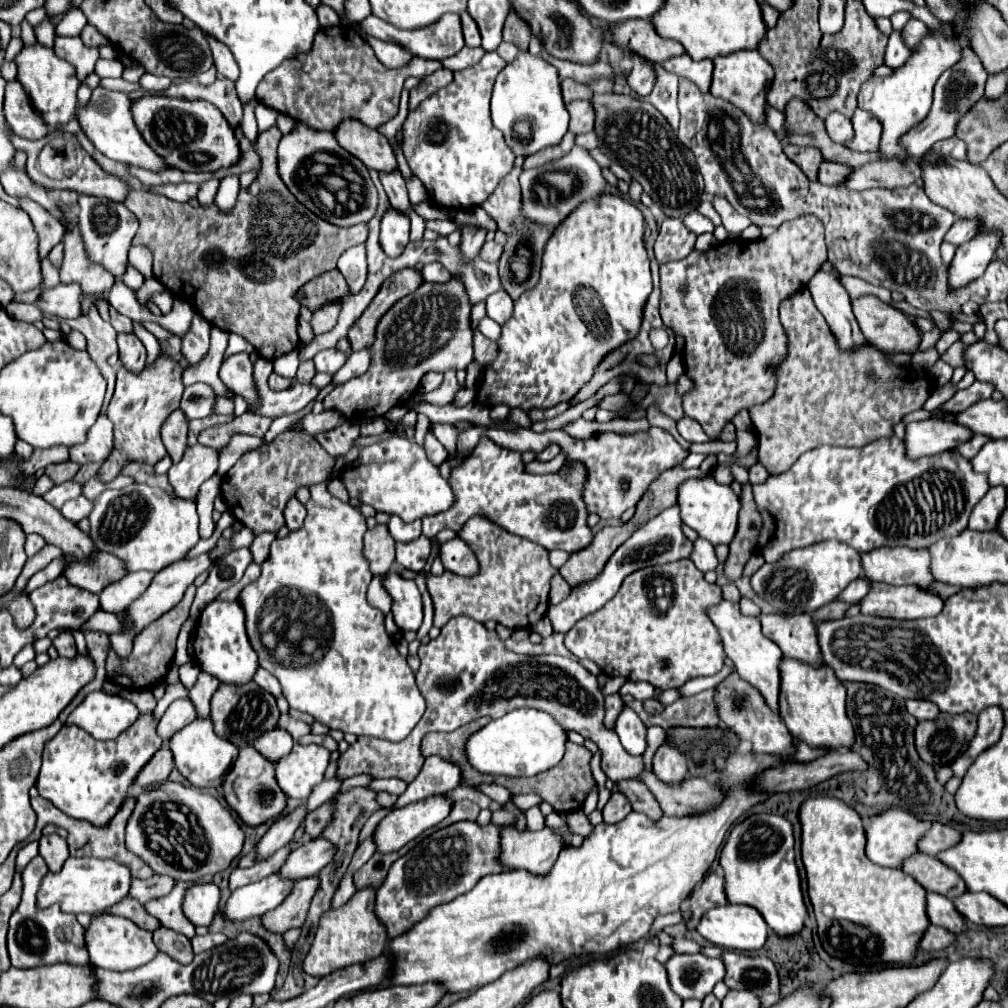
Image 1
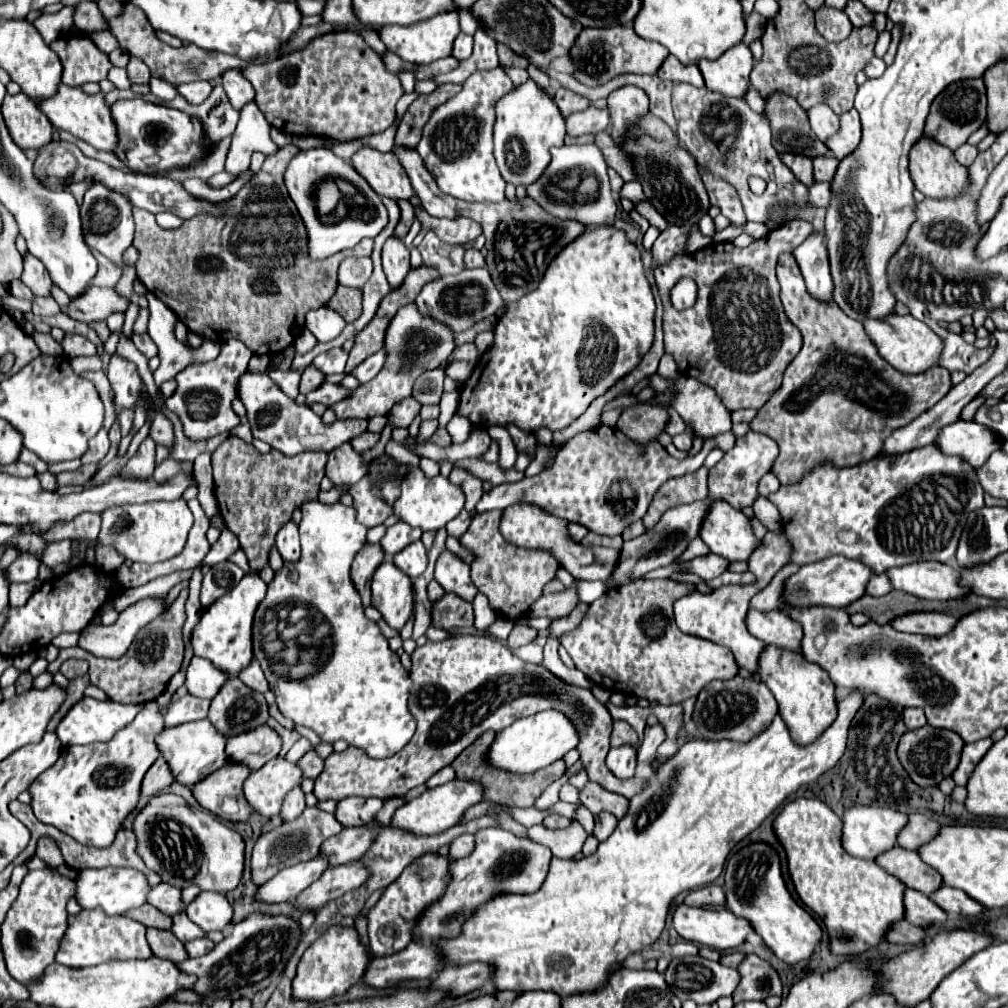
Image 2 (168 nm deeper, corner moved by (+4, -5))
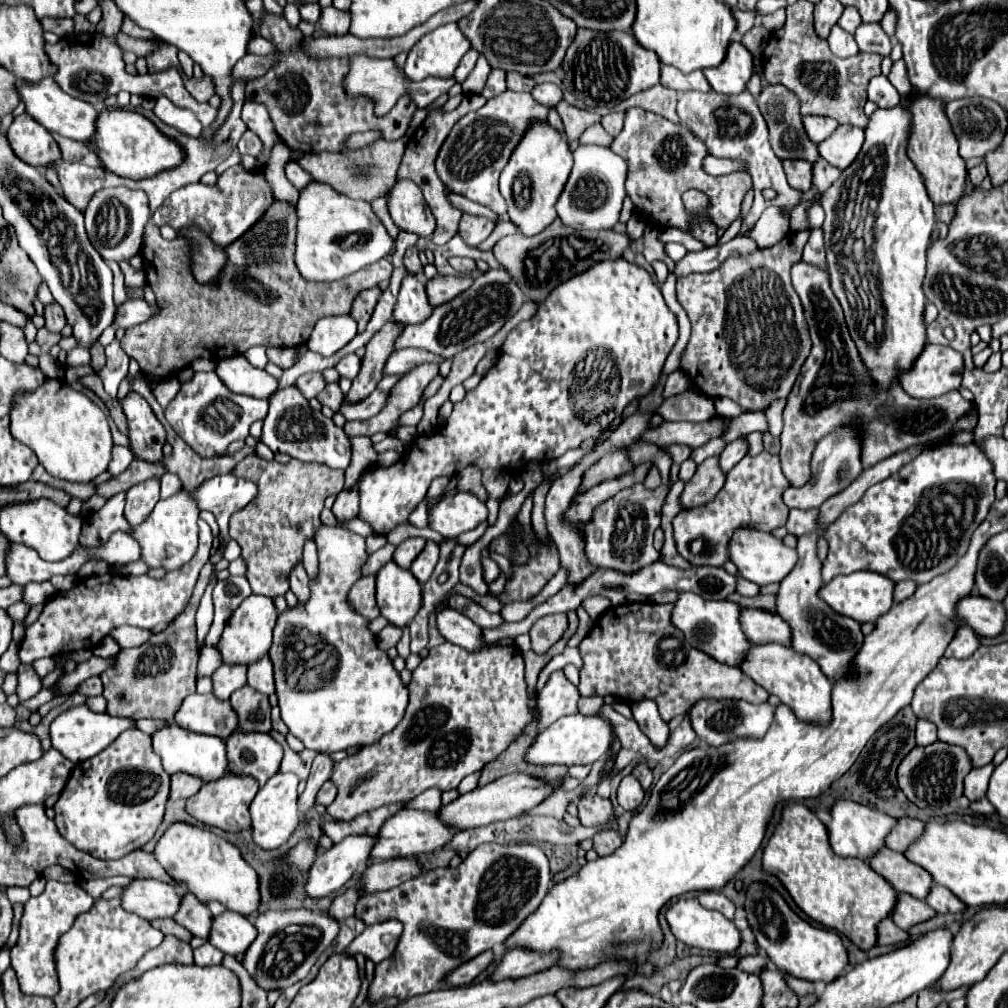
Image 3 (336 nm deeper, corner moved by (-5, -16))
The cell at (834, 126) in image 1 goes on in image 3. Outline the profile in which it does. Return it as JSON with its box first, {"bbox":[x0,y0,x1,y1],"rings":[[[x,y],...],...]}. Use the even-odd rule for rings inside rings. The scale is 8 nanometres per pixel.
{"bbox":[803,116,837,144],"rings":[[[803,116],[803,126],[809,140],[819,144],[821,140],[825,140],[825,136],[833,132],[833,128],[837,128],[837,122],[827,116]]]}

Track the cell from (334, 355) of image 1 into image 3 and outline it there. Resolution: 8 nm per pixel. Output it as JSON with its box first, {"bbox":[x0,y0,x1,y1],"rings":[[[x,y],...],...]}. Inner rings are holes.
{"bbox":[335,354,361,380],"rings":[[[347,354],[347,356],[343,356],[343,358],[339,360],[339,364],[337,364],[335,368],[337,368],[337,372],[339,372],[341,376],[353,380],[353,378],[359,374],[359,370],[361,370],[361,358],[359,358],[357,354]]]}

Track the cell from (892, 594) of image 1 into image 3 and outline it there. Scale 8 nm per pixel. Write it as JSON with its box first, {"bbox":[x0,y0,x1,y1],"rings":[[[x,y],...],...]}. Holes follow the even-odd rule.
{"bbox":[945,626,981,658],"rings":[[[963,626],[957,630],[951,644],[947,646],[945,656],[947,658],[969,658],[969,656],[973,656],[973,652],[979,646],[981,646],[981,642],[979,642],[979,636],[973,632],[973,628]]]}

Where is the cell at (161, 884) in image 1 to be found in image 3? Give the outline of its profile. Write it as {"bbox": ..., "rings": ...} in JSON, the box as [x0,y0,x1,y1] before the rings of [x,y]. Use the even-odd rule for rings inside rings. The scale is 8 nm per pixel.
{"bbox":[175,894,213,940],"rings":[[[185,894],[183,904],[181,904],[181,912],[177,912],[175,920],[177,920],[177,924],[185,926],[193,936],[199,936],[199,938],[205,938],[205,940],[209,938],[213,914],[193,894]]]}

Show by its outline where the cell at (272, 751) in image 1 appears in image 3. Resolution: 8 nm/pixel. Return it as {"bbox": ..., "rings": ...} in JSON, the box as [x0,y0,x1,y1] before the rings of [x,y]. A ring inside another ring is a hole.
{"bbox":[227,732,283,786],"rings":[[[233,732],[227,740],[229,772],[237,776],[253,776],[263,786],[277,770],[283,748],[263,732]]]}

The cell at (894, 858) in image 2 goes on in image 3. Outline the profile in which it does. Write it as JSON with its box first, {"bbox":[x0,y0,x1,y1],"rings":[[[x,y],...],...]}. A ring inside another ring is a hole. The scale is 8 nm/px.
{"bbox":[867,848,933,900],"rings":[[[879,848],[879,852],[875,852],[867,862],[897,892],[909,892],[911,896],[925,900],[929,888],[933,886],[933,878],[923,868],[917,868],[913,862],[905,860],[901,852]]]}

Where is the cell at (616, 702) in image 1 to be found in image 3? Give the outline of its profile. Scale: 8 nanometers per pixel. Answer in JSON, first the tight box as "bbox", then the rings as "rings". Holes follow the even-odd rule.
{"bbox":[633,762,653,792],"rings":[[[639,762],[639,764],[635,766],[633,776],[639,780],[639,784],[641,784],[641,788],[643,788],[645,792],[651,790],[651,784],[653,784],[653,772],[647,768],[645,762]]]}

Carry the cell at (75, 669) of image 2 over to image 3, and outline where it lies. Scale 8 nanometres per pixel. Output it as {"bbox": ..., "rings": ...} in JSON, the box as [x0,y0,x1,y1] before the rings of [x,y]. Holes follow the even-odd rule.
{"bbox":[77,676,103,696],"rings":[[[91,676],[89,680],[85,680],[85,682],[79,686],[77,692],[83,694],[83,696],[99,696],[99,694],[103,692],[101,678],[99,678],[99,676]]]}

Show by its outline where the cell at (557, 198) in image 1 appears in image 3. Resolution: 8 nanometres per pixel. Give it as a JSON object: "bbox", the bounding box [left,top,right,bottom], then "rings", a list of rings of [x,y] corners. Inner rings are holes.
{"bbox":[557,144,627,230],"rings":[[[579,144],[573,152],[575,164],[565,184],[565,190],[557,202],[557,216],[563,224],[571,228],[585,228],[585,230],[605,230],[613,228],[619,222],[621,204],[625,198],[625,178],[627,178],[627,162],[617,156],[611,148],[595,146],[595,144]]]}

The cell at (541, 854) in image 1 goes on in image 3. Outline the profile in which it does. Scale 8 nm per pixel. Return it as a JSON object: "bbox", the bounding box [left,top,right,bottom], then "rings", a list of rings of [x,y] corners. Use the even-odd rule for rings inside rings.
{"bbox":[355,844,551,1002],"rings":[[[481,844],[457,868],[449,868],[449,866],[435,868],[397,888],[363,896],[357,902],[355,916],[365,926],[373,926],[387,920],[399,920],[403,924],[403,934],[399,938],[399,944],[393,956],[375,964],[367,1000],[369,1002],[381,1002],[385,998],[407,1000],[407,998],[437,990],[445,982],[445,976],[451,970],[471,960],[473,956],[485,950],[491,950],[497,944],[503,944],[521,926],[521,922],[537,910],[537,906],[547,894],[549,884],[551,884],[549,860],[539,846],[535,844],[505,844],[505,846]]]}

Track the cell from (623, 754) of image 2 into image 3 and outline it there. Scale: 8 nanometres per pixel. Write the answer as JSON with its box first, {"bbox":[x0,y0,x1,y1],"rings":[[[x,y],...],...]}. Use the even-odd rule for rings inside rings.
{"bbox":[617,776,645,812],"rings":[[[625,776],[621,780],[619,792],[617,792],[617,800],[619,800],[621,808],[635,812],[643,804],[643,798],[645,798],[645,792],[643,792],[641,784],[635,780],[635,776]]]}

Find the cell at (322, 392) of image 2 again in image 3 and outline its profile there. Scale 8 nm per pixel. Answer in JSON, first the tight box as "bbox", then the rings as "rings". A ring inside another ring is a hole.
{"bbox":[341,390,389,420],"rings":[[[375,390],[371,396],[367,396],[365,400],[357,402],[357,404],[349,404],[345,402],[341,406],[341,412],[347,420],[367,420],[375,414],[379,414],[383,410],[383,406],[389,400],[389,392],[387,390]]]}

